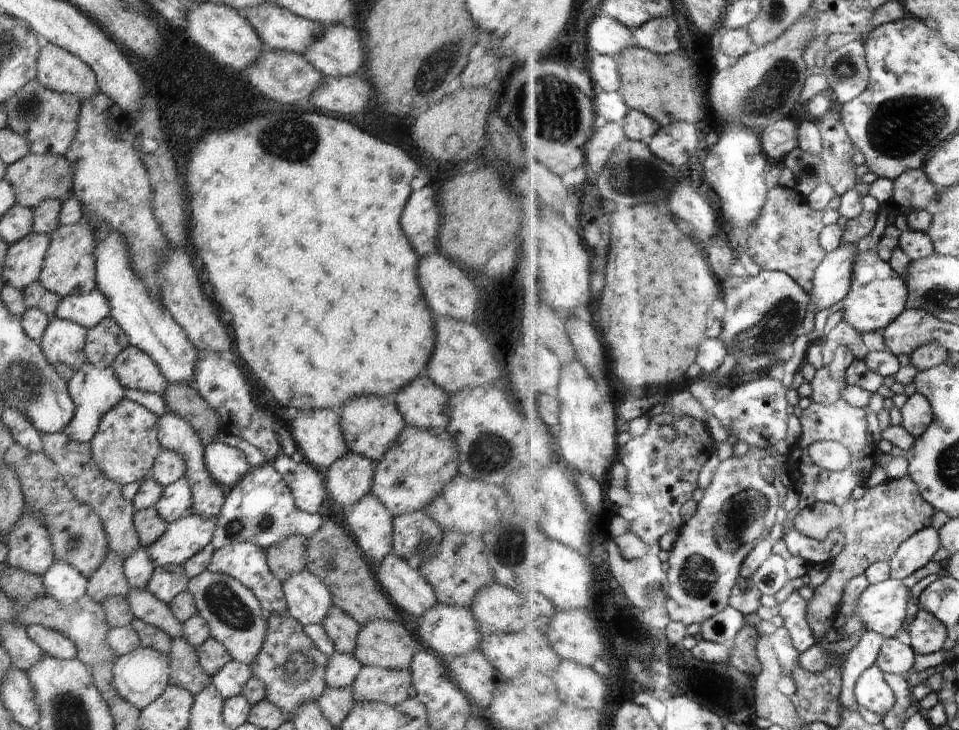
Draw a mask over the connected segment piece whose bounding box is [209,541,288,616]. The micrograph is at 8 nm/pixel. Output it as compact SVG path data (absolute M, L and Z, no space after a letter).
M231 542L212 553L209 569L212 572L229 574L247 586L260 601L264 612L269 616L278 616L287 612L287 602L282 588L282 581L276 578L269 569L266 553L263 549L251 542Z

